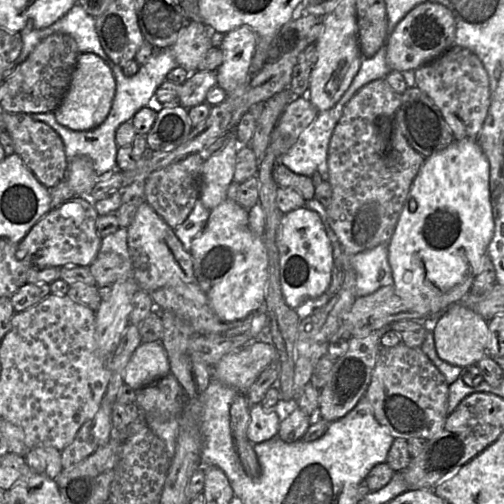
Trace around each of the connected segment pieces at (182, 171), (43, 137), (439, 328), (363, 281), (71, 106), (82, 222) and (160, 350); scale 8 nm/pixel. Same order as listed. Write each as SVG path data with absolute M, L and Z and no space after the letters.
M194 153L154 171L145 179L145 200L173 230L187 219L200 196L204 161L200 154Z
M2 110L2 118L6 132L13 140L15 152L44 186L52 188L65 180L68 168L65 146L60 135L52 127L33 119L28 113Z
M461 303L453 304L439 314L431 323L431 331L438 356L451 365L465 368L477 364L487 354L488 321Z
M386 242L349 256L349 263L356 272L357 297L369 295L383 286L393 284L388 246L389 242Z
M81 53L73 72L69 89L54 111L56 120L63 126L77 131L98 127L107 118L116 93L116 81L106 62L94 53Z
M75 197L51 209L18 244L16 256L33 266L90 266L102 238L97 232L98 214L88 197Z
M162 342L141 343L128 362L125 383L138 391L169 373L170 363Z

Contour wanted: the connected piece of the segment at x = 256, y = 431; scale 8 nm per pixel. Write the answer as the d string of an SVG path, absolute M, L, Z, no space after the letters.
M258 403L250 407L249 414L247 438L252 444L268 441L278 435L281 419L273 407L264 408Z

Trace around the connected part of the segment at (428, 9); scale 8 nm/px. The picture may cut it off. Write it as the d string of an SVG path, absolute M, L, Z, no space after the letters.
M426 1L411 9L386 40L386 62L391 71L416 70L439 57L455 41L455 18L446 6Z

